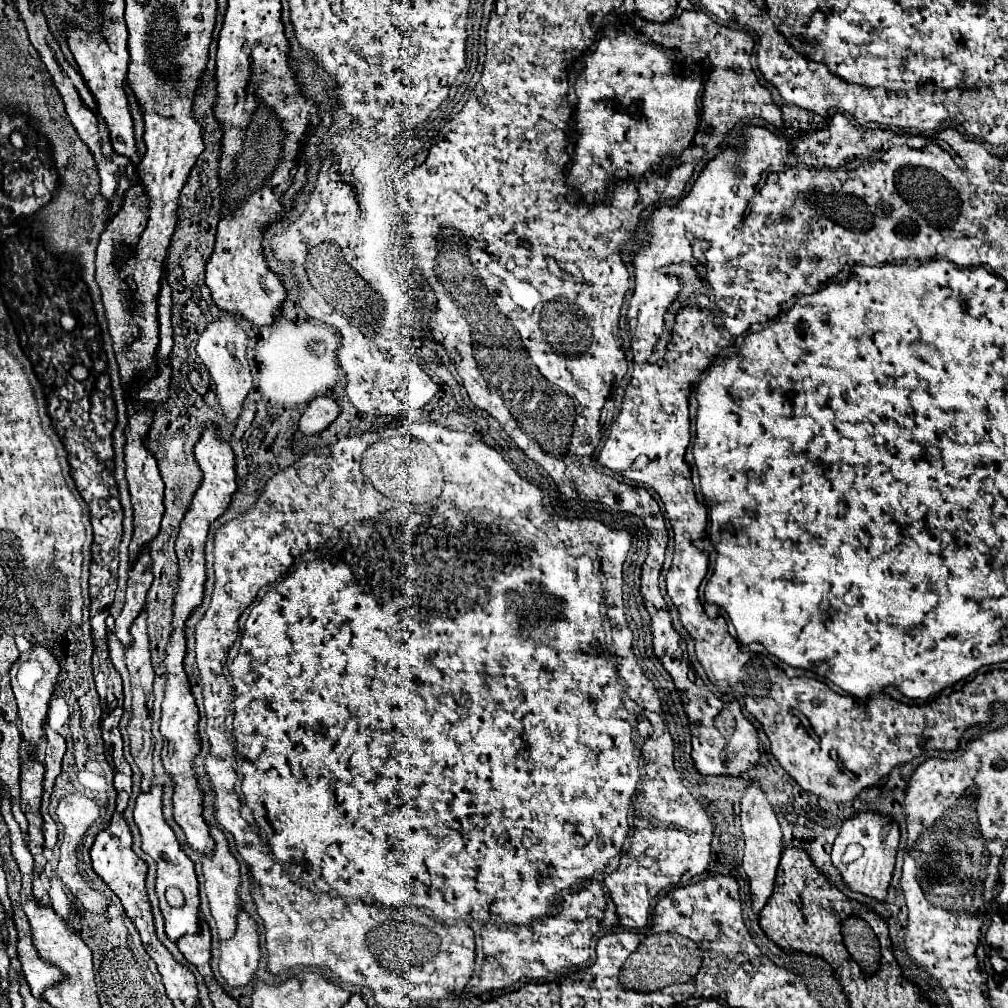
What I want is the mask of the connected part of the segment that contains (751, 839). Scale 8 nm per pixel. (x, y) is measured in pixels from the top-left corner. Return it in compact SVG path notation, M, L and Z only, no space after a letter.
M750 782L746 788L746 794L742 798L742 834L744 834L744 872L750 880L750 894L752 894L752 910L758 916L760 910L764 908L764 904L768 902L768 898L774 892L774 884L776 884L776 870L782 858L782 830L778 824L778 818L770 806L770 802L766 800L762 788L756 782Z

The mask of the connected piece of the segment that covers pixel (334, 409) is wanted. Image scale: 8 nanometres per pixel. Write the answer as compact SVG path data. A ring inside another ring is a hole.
M328 396L314 398L300 418L300 430L304 434L316 434L326 430L340 414L338 404Z

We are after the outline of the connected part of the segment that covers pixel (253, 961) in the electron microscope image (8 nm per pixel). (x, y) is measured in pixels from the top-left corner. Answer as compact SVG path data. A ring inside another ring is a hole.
M240 904L234 936L230 940L220 940L218 970L230 986L244 986L254 978L258 960L258 926Z

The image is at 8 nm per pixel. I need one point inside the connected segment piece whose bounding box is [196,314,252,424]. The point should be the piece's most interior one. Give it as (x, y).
(222, 345)

